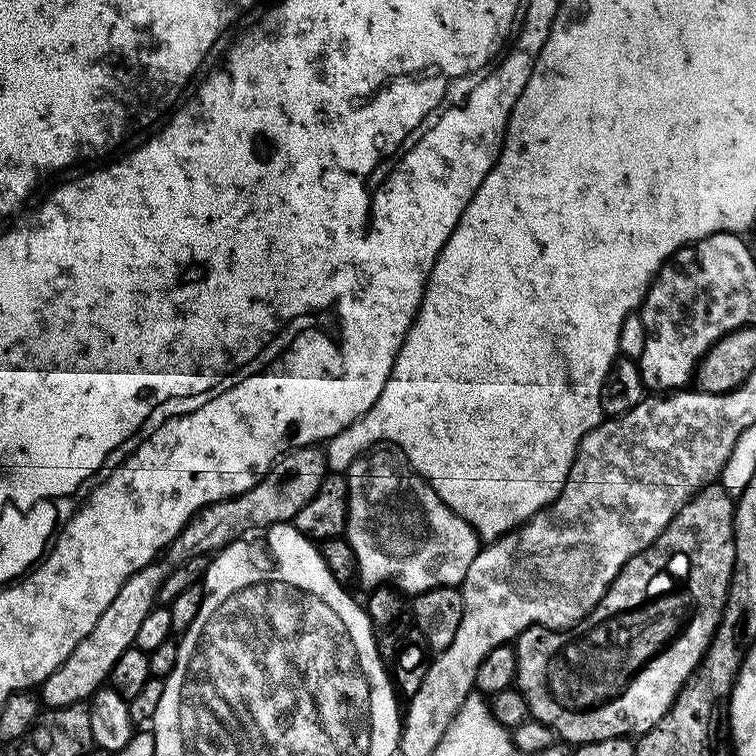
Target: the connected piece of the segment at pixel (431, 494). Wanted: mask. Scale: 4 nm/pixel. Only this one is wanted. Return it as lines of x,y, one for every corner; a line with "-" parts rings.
384,446
377,447
375,450
369,450
363,456
357,456
356,461
348,467
346,475
348,477
348,526
346,529
346,539
348,539
350,546
354,550
359,583
364,583
368,590
388,585
404,594
425,592
431,588
450,588
463,585
466,578
466,570
470,570
470,562
474,562
476,553
482,547
482,541
477,536
476,529
468,525
461,516
455,516
440,501
434,489
410,467
408,461
404,459
399,451
389,450

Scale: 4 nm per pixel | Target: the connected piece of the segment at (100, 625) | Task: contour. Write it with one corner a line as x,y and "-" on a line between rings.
296,446
285,451
250,490
206,506
168,543
162,558
142,566
142,570
138,570
124,583
114,602
102,610
102,618
94,622
94,630
90,630
90,634
86,634
86,638
74,646
70,658
66,658
66,662
62,662
62,666
58,666
58,670
54,670
54,674
50,674
39,685
39,699
48,708
91,701
95,692
109,683
114,662
118,662
118,658
122,658
122,654
126,654
126,650
135,645
142,621
146,614
152,612
162,584
176,567
192,558
211,557
228,544
245,539
249,534
259,533
275,524
289,523
298,514
298,510
302,510
302,506
306,506
306,502
318,494
318,486
322,486
329,474
328,458
323,447

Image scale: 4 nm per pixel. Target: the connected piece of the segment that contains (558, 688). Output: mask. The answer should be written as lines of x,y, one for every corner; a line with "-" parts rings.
719,483
709,484
707,488
701,488
692,499
682,505
678,514
674,514
674,518
666,526
663,534
645,552
640,552
634,558
630,558
630,562
626,562
626,566
622,566
620,575
614,578
612,587
604,595
598,609
598,615
589,616
583,625
583,628
585,627
584,632
580,632
576,636
577,629
575,627
553,630
544,628
541,624
534,624
516,637
514,641
516,650
516,683
514,688
525,699
529,717
546,725
552,732
553,737
559,738
569,746
589,744
615,736
632,738
637,734
648,732
668,713
670,706
676,701
676,695
687,684
692,672
700,665
700,659
706,654
706,650
714,638
714,630
720,625
720,619
724,613
733,566
734,500

